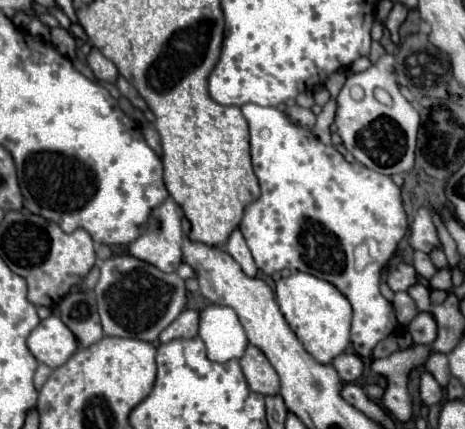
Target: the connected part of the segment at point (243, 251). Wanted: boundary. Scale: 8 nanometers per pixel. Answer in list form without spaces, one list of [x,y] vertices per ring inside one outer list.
[[[238,229],[230,235],[230,239],[226,243],[226,253],[232,255],[232,259],[242,267],[242,271],[248,277],[256,277],[256,273],[258,273],[256,263],[254,263],[252,255],[250,255],[250,249],[248,249],[248,245],[246,245],[246,241],[244,241],[244,237]]]

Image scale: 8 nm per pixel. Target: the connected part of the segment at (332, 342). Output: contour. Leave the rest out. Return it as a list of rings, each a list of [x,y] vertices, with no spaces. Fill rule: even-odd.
[[[294,273],[286,279],[282,277],[280,281],[276,281],[276,301],[290,329],[292,327],[306,351],[318,363],[330,363],[348,347],[352,307],[348,299],[328,281],[322,281],[310,273]]]

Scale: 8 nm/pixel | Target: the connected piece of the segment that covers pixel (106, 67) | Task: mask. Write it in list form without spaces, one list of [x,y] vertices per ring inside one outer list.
[[[92,49],[92,53],[88,55],[88,65],[94,71],[96,79],[108,81],[108,83],[116,83],[116,79],[118,79],[116,65],[110,59],[106,59],[98,49]]]

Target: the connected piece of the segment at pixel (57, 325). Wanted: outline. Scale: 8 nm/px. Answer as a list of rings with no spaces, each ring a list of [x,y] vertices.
[[[50,315],[28,335],[28,349],[38,363],[56,369],[68,361],[68,357],[78,349],[78,343],[60,317]]]

